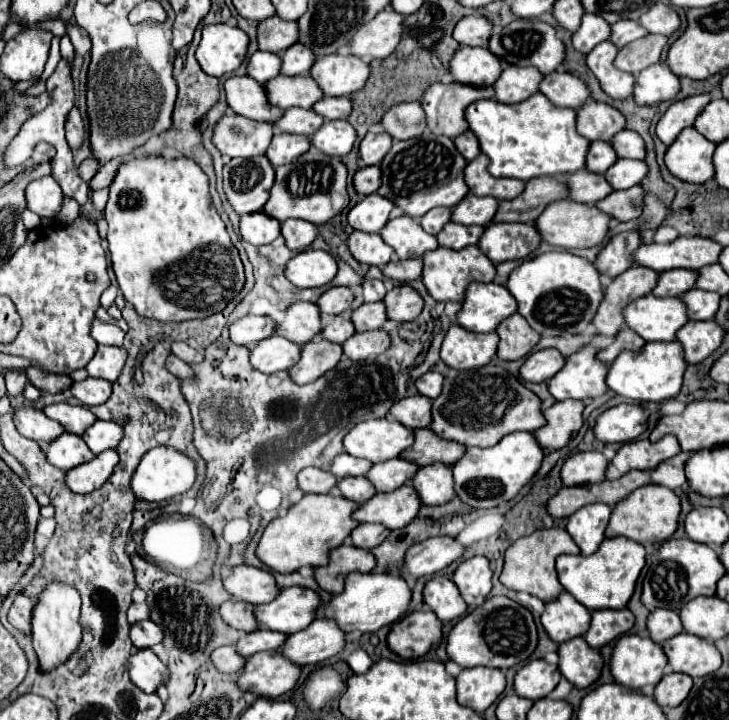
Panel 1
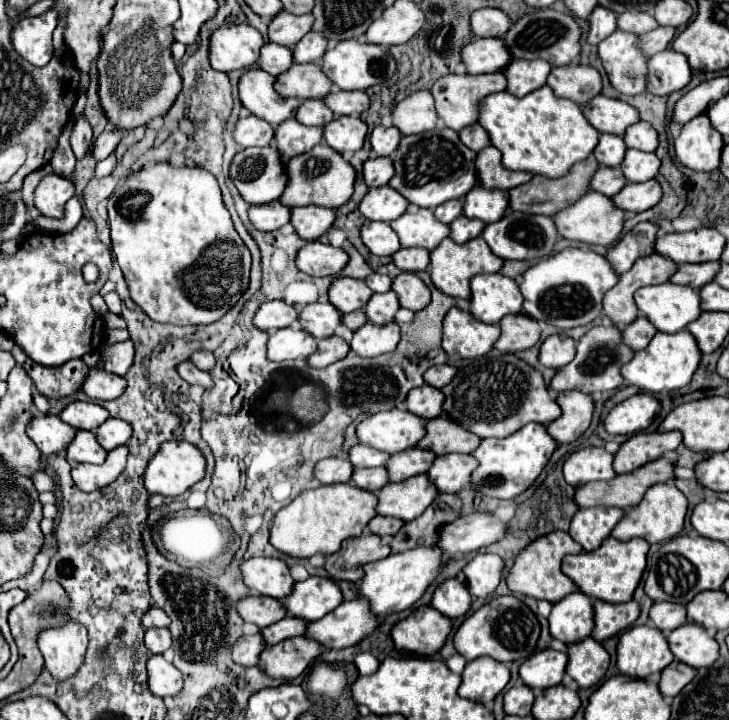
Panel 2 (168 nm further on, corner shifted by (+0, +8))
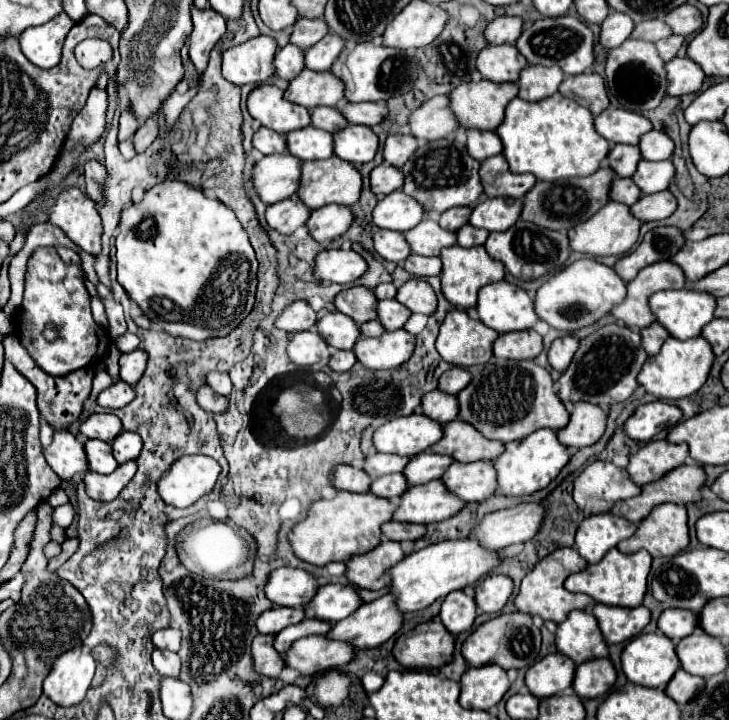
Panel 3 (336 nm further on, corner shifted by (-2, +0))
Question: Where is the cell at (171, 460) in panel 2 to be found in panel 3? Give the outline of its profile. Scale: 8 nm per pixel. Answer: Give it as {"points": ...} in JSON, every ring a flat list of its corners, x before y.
{"points":[[207,455,181,457,161,477,159,495,167,505,189,507,213,491,219,473,219,463]]}

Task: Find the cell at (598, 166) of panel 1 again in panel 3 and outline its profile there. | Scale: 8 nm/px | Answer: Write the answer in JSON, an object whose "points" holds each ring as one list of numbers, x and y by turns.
{"points":[[613,145,613,149,607,155,609,167,619,175,619,177,631,177,637,169,639,163,639,147,633,145]]}

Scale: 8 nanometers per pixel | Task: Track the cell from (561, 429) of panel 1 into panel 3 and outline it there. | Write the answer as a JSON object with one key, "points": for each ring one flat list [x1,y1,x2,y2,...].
{"points":[[575,403,575,409,571,413,571,421,567,427,557,431,563,445,569,449,583,449,601,439,607,425,607,413,593,403]]}

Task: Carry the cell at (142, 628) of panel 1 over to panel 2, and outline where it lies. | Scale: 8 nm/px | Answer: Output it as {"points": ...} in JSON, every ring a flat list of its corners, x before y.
{"points":[[147,629,145,631,145,647,151,653,163,653,171,647,171,635,169,629]]}

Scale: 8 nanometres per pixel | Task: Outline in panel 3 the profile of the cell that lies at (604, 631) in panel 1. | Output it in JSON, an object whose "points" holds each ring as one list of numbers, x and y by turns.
{"points":[[595,605,593,615,597,617,603,637,609,645,623,643,637,637,645,629,645,625,651,621,651,613,643,605,633,607,633,609]]}

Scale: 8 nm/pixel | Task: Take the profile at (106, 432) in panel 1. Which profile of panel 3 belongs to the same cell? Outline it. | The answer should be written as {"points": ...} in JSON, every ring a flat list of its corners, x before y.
{"points":[[123,431,121,435,115,437,115,441,111,445,113,445,113,457,119,463,127,463,127,461,133,461,133,459,139,457,143,441,141,441,141,437,137,433]]}

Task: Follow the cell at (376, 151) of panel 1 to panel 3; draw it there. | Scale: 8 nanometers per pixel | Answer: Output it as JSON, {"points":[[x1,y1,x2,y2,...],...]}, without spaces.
{"points":[[389,135,383,147,383,157,389,165,401,167,417,151,417,139,413,135]]}

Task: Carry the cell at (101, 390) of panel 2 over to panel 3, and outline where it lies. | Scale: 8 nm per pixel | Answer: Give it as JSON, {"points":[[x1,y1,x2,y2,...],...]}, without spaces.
{"points":[[119,381,119,383,107,387,105,391,101,391,97,397,97,403,105,409,119,409,119,407,129,405,133,399,135,399,133,387,127,385,125,381]]}

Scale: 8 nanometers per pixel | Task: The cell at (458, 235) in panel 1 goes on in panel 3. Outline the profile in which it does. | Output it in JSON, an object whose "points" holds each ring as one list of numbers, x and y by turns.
{"points":[[463,225,459,231,457,231,457,243,461,247,475,247,475,245,483,245,487,241,487,235,489,231,485,229,477,229,473,225]]}

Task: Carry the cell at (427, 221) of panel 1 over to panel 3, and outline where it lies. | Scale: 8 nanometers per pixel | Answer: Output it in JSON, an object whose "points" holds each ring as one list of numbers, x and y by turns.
{"points":[[453,207,445,213,441,213,441,219,439,219,439,225,447,231,457,231,461,229,465,223,469,223,469,213,473,209,471,207]]}

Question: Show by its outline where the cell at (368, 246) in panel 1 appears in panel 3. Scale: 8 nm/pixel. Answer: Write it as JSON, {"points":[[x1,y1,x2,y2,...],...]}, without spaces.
{"points":[[379,229,379,231,373,235,373,241,375,241,375,251,377,251,383,259,387,259,387,261,403,263,403,261,411,255,409,243,405,241,403,233]]}

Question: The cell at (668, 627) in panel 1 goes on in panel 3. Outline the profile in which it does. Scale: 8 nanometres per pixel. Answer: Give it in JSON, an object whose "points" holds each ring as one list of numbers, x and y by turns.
{"points":[[665,609,659,617,657,627,661,633,665,633,669,639,673,639,677,643,699,627,697,617,699,615,689,613,689,609]]}

